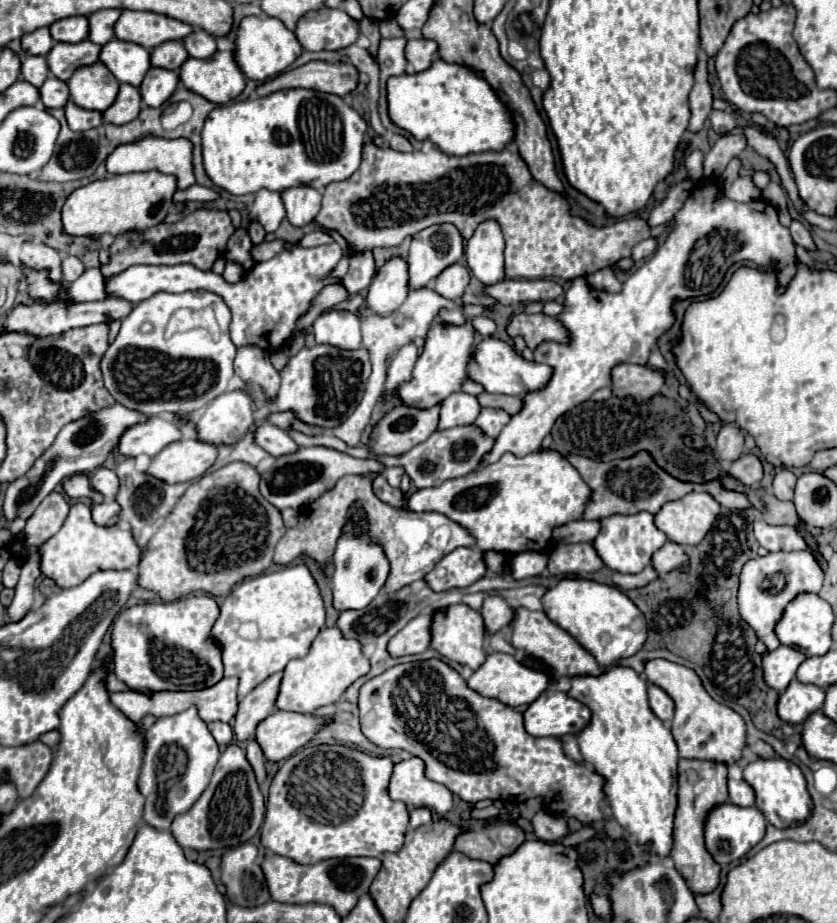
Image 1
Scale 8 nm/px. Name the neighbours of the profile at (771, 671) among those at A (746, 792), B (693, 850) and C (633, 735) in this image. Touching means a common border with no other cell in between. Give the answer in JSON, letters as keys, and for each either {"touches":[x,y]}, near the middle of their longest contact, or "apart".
{"A":"apart","B":"apart","C":"apart"}

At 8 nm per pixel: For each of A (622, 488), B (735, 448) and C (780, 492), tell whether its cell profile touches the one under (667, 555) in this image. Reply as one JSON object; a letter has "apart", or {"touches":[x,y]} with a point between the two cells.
{"A":"apart","B":"apart","C":"apart"}

